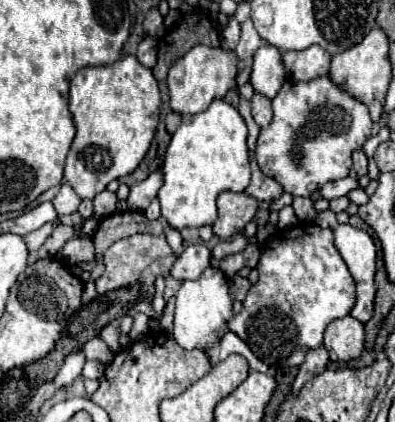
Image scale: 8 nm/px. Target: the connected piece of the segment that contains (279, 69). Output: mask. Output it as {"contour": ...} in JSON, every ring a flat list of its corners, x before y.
{"contour":[[263,45,257,49,253,57,253,73,251,85,257,93,273,99,285,81,285,67,281,59,281,51,273,45]]}

